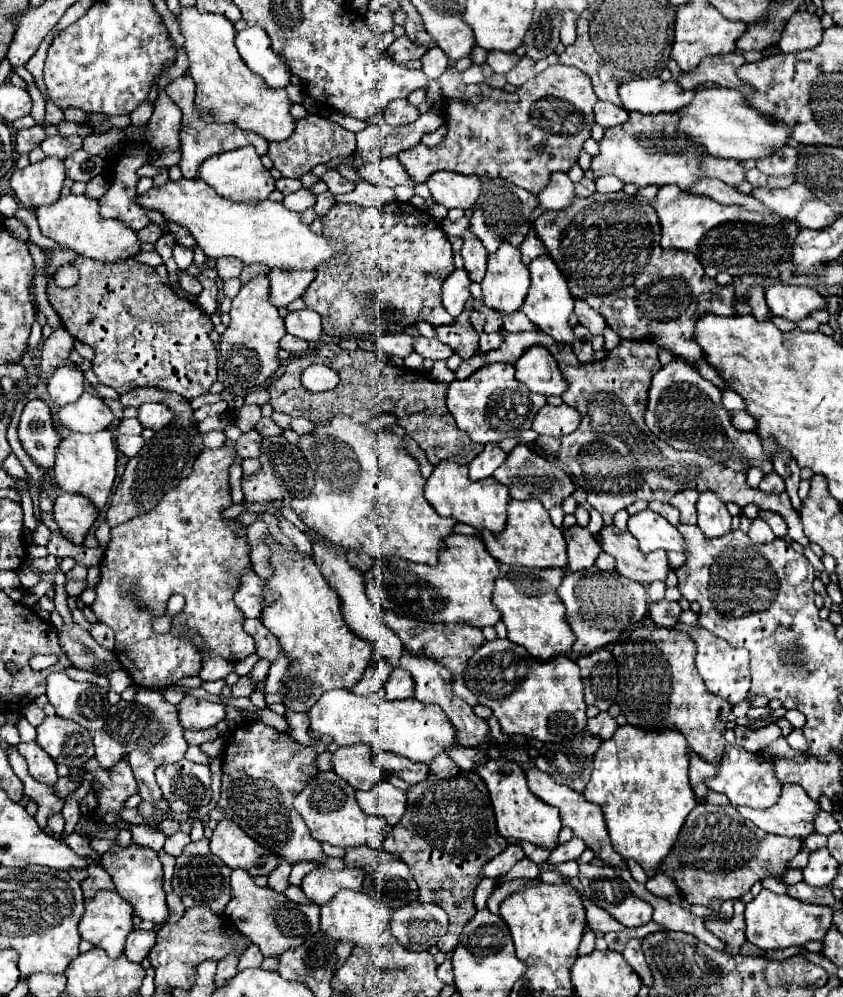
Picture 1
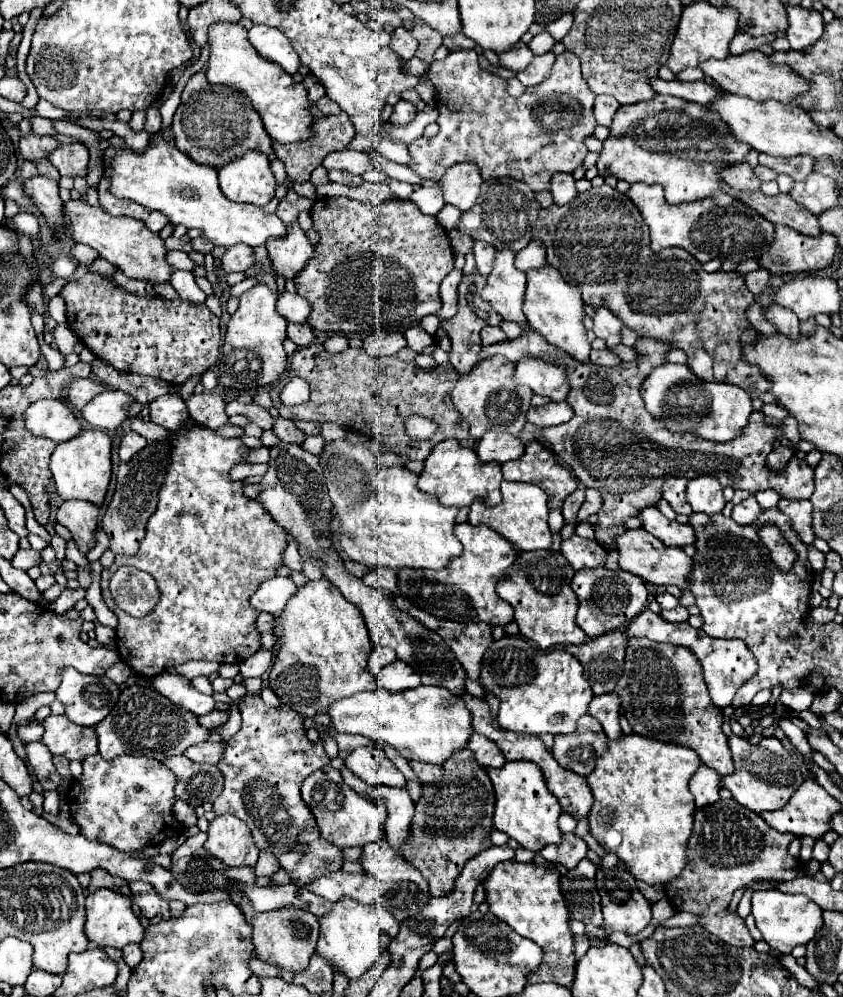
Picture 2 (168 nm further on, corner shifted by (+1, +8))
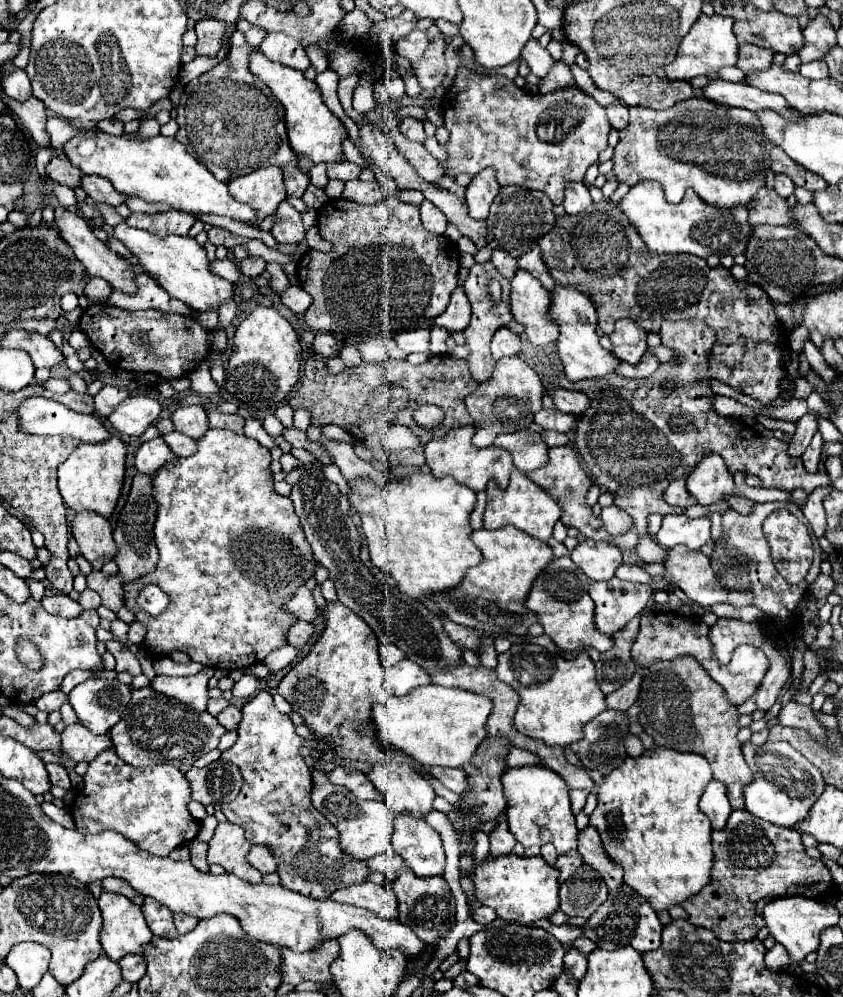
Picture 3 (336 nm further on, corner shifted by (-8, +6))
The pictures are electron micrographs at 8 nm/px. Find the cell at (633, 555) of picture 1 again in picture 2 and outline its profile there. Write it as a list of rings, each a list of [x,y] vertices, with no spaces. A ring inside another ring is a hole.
[[[645,529],[625,531],[623,535],[615,537],[615,547],[619,551],[619,567],[653,585],[677,585],[679,589],[689,589],[687,575],[691,573],[691,557],[687,557],[679,547],[665,547],[659,539],[655,539]]]

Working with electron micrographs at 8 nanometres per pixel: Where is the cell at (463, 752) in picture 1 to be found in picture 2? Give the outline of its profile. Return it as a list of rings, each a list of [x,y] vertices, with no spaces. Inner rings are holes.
[[[479,733],[471,735],[471,739],[467,743],[467,749],[473,751],[475,761],[483,767],[503,767],[503,763],[505,763],[505,757],[501,755],[499,747]]]

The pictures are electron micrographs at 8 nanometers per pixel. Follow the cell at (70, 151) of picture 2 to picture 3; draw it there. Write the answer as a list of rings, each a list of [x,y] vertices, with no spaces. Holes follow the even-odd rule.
[[[86,175],[82,179],[82,189],[94,199],[94,203],[106,203],[112,207],[118,207],[128,199],[128,195],[118,193],[108,179],[102,179],[96,175]]]

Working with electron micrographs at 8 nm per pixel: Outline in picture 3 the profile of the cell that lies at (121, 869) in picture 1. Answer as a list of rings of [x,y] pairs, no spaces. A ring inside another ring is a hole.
[[[146,897],[144,905],[142,905],[142,913],[144,913],[146,923],[148,923],[150,931],[154,933],[154,937],[172,939],[178,935],[174,921],[172,921],[172,913],[164,905],[160,905],[156,899]]]

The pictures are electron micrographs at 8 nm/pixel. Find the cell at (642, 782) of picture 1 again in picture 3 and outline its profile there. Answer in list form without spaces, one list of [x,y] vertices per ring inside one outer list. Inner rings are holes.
[[[656,747],[640,757],[626,757],[624,763],[606,775],[604,783],[598,787],[598,807],[590,815],[590,825],[598,829],[606,855],[624,869],[624,883],[640,897],[650,899],[656,913],[668,911],[672,905],[682,905],[710,883],[712,829],[708,817],[698,809],[698,801],[710,781],[712,771],[704,757]]]

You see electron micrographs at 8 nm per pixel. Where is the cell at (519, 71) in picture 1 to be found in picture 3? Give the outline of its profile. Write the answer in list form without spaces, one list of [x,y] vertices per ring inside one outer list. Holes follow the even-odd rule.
[[[558,61],[558,63],[552,67],[552,71],[548,73],[548,77],[544,77],[538,87],[540,87],[540,93],[554,93],[554,91],[558,91],[558,89],[572,87],[572,85],[574,85],[574,77],[572,77],[570,67],[564,65],[562,61]]]

